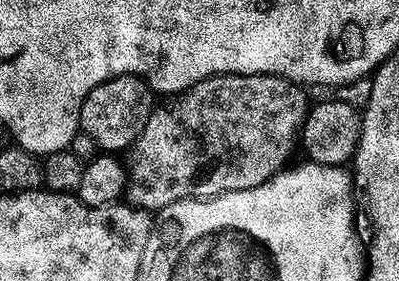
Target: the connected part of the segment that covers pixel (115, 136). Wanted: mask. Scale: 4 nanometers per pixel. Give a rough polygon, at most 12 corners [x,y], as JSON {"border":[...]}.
{"border":[[120,74],[84,98],[78,127],[122,154],[155,107],[141,76]]}

